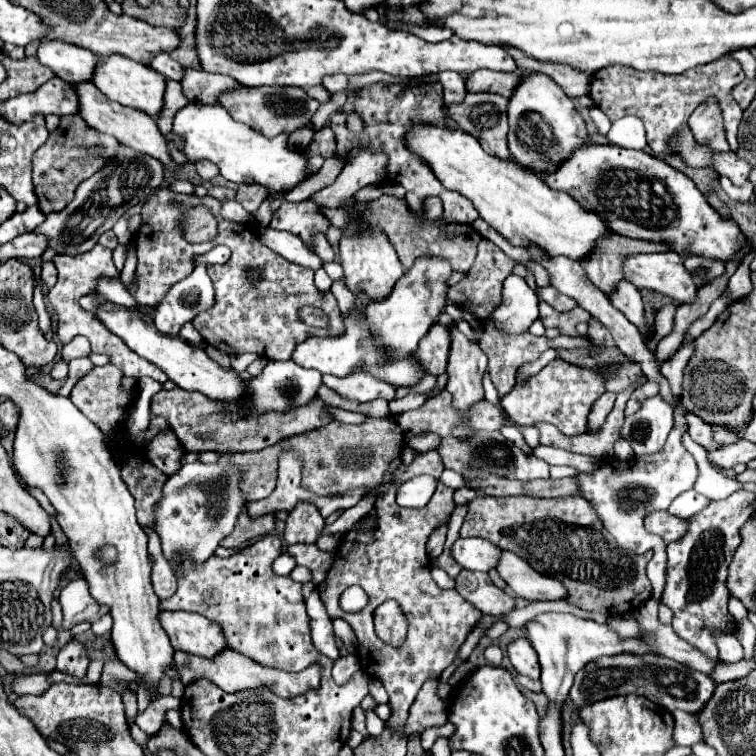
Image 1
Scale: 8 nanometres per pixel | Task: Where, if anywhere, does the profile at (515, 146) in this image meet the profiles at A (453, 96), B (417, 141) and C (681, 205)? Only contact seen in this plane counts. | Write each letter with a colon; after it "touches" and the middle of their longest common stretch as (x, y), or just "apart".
A: apart
B: touches (524, 167)
C: touches (567, 159)

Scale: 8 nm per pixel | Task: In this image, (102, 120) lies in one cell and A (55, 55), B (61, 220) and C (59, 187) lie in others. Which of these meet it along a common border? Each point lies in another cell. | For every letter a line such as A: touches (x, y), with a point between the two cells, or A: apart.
A: touches (83, 82)
B: touches (145, 154)
C: touches (99, 130)

